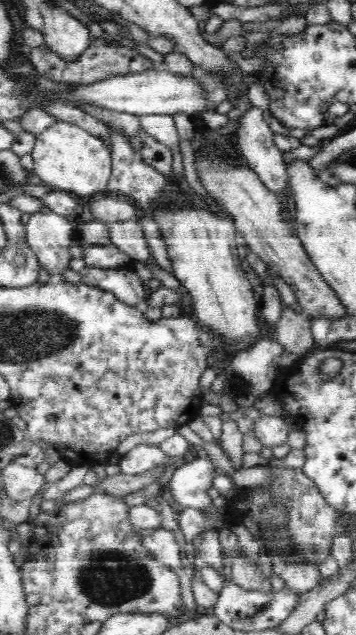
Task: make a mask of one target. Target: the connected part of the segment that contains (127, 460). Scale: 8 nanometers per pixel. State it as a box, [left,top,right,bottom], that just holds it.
[118,444,165,475]

